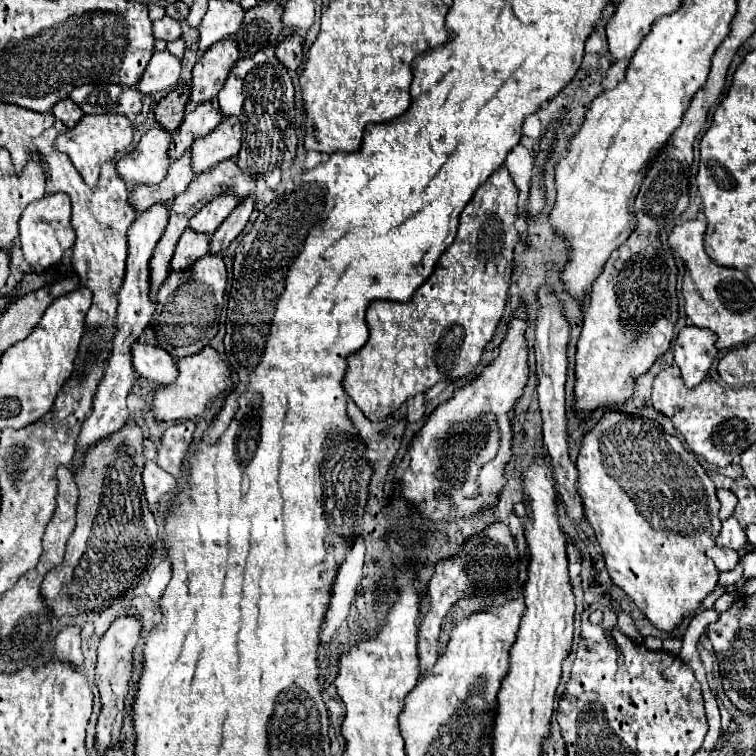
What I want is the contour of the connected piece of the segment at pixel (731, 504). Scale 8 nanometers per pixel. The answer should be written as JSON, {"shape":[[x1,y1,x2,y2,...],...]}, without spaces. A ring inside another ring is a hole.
{"shape":[[720,488,718,492,718,500,720,500,720,504,722,504,722,508,720,508,720,518,722,520,726,520,732,516,732,512,734,512,734,508,736,508,736,496,734,496,734,492,730,492,730,490,724,490,724,488]]}

